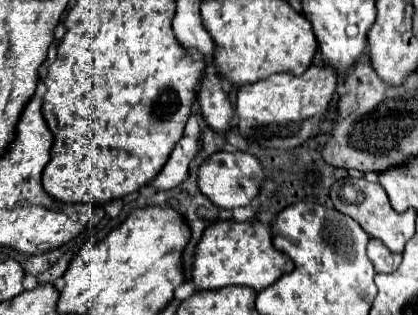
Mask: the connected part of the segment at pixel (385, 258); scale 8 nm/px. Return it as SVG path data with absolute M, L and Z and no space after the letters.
M371 239L367 245L367 255L375 265L377 273L395 271L401 263L401 253L391 253L379 239Z

